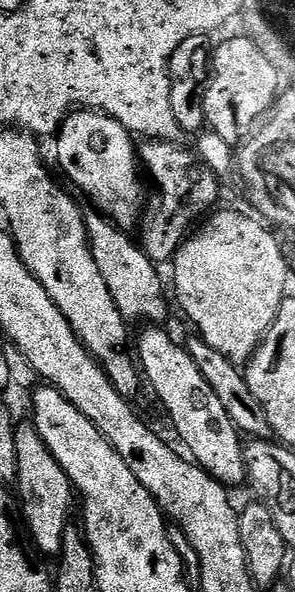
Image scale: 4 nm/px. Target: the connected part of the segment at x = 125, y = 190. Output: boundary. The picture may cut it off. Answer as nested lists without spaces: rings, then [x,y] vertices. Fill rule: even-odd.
[[[75,109],[64,119],[63,126],[59,128],[54,140],[59,167],[71,178],[72,185],[95,206],[92,208],[96,212],[102,213],[112,223],[124,229],[131,229],[143,207],[143,183],[139,180],[141,160],[137,154],[137,143],[131,139],[134,139],[132,132],[112,115],[98,109]]]

